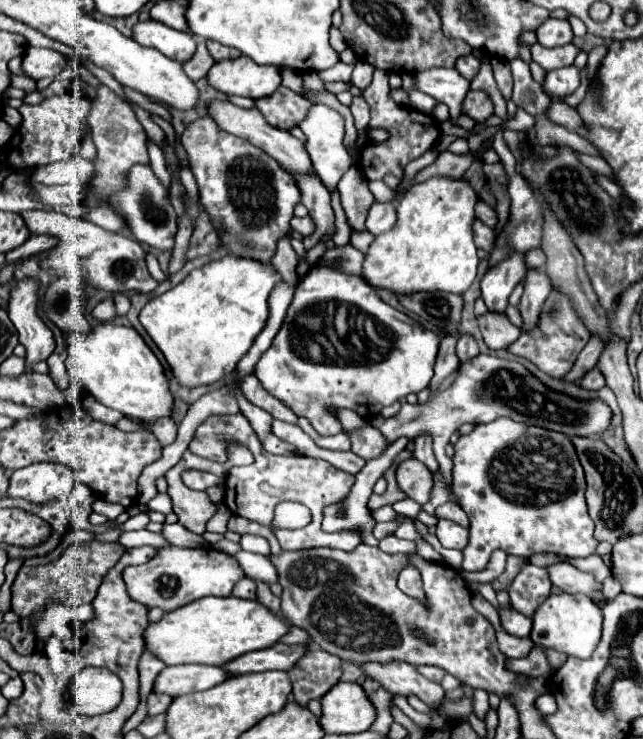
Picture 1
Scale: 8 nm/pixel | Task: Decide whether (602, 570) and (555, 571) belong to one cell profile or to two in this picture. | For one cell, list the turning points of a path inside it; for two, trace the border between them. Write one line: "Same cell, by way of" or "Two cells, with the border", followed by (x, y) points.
Two cells, with the border (568, 562), (573, 564), (573, 566), (579, 568), (579, 570), (584, 570), (585, 572), (592, 572), (595, 575), (595, 578), (601, 583)

